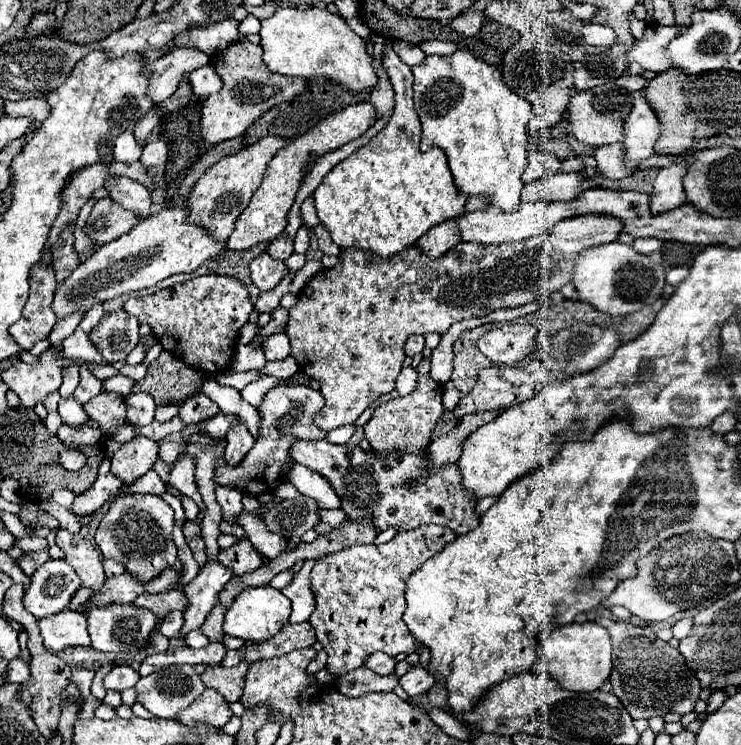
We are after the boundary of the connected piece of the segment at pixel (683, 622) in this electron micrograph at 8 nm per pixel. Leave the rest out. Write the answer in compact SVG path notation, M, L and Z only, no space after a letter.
M680 619L680 621L676 621L676 623L674 623L674 627L672 627L674 637L676 637L676 639L684 639L684 637L690 633L692 625L694 625L694 621L692 621L692 619Z

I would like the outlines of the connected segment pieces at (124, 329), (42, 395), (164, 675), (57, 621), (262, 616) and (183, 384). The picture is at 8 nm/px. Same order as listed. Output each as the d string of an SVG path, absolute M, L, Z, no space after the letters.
M116 311L96 325L90 339L108 363L126 361L138 343L138 321L124 311Z
M46 349L36 363L16 361L2 373L2 381L14 391L24 407L44 403L50 393L56 393L62 385L64 367L60 367L60 349Z
M168 665L152 675L142 677L136 683L136 693L138 693L138 701L156 717L162 719L176 719L180 715L180 711L184 711L186 707L190 707L198 695L202 695L202 691L206 689L206 685L202 683L200 675L196 673L194 665Z
M64 609L56 615L38 619L38 627L48 651L60 651L66 647L84 645L90 647L90 635L86 631L86 619L80 611Z
M250 587L244 589L224 615L224 633L230 637L240 637L244 641L268 641L288 623L292 611L292 601L274 587Z
M162 351L160 357L148 365L148 373L136 383L136 391L150 393L156 405L186 401L202 389L202 375L184 367L172 353Z

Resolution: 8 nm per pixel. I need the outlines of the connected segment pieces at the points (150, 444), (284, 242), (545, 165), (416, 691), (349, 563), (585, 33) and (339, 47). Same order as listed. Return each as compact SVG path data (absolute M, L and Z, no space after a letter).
M134 437L112 455L112 473L130 483L148 473L156 461L158 445L148 437Z
M286 233L278 235L276 239L272 239L272 241L268 243L268 253L270 253L274 259L280 259L280 261L288 259L288 257L294 253L292 239L290 239Z
M530 151L528 153L528 167L522 175L522 181L524 183L532 183L544 175L552 175L552 173L558 173L560 169L560 159L550 153L550 151Z
M414 665L410 667L402 677L400 677L400 685L402 689L414 697L414 695L424 695L432 685L436 683L436 679L432 679L432 675L428 675L428 671L422 665Z
M426 525L398 533L382 545L352 545L316 559L310 575L316 611L308 621L328 653L326 671L330 675L340 677L358 669L364 659L376 651L396 657L398 653L414 653L420 647L402 619L406 611L406 581L424 561L454 539L456 533L452 529Z
M586 23L582 27L582 37L586 39L588 45L594 47L612 47L614 43L614 31L606 25L594 25L594 23Z
M280 7L270 19L262 21L260 37L264 63L274 73L304 79L324 77L352 93L362 93L364 89L374 89L378 85L378 75L364 39L358 37L340 15L326 9L312 7L308 11L298 11L292 7Z

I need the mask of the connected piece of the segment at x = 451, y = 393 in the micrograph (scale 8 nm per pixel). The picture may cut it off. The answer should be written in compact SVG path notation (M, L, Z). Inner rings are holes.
M448 381L444 386L443 405L446 410L452 410L460 400L460 392Z

